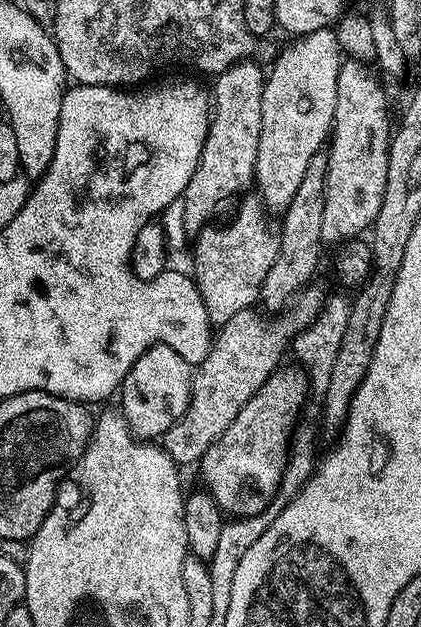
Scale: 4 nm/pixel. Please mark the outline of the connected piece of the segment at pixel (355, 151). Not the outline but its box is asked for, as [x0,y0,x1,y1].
[321,60,393,244]

